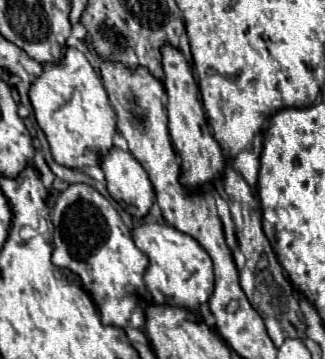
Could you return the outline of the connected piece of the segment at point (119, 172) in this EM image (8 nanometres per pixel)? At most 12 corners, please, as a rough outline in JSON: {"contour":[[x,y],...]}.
{"contour":[[115,147],[101,159],[109,195],[143,219],[155,191],[137,159]]}

